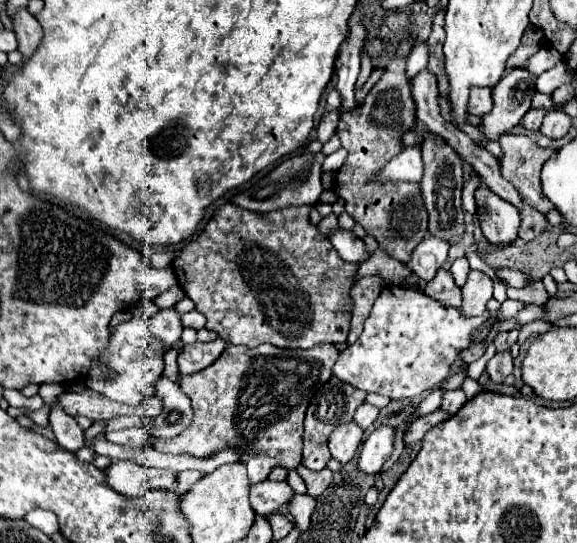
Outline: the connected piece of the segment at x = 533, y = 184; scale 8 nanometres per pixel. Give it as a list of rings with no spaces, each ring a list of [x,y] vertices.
[[[501,135],[499,139],[505,157],[501,159],[501,173],[507,181],[515,185],[515,189],[521,193],[523,201],[533,205],[537,211],[545,213],[553,207],[543,197],[539,187],[539,171],[547,157],[551,157],[555,151],[543,149],[537,143],[533,143],[525,135]]]

